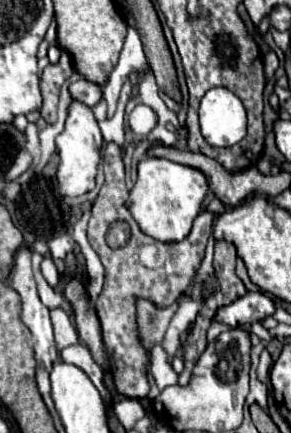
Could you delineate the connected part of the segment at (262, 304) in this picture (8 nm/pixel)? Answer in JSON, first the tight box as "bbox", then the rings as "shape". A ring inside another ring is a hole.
{"bbox":[213,292,275,326],"shape":[[[247,292],[245,296],[237,298],[237,302],[221,306],[213,322],[221,322],[227,326],[245,326],[245,324],[251,326],[255,322],[265,320],[267,316],[273,316],[273,312],[275,312],[275,302],[267,294]]]}

